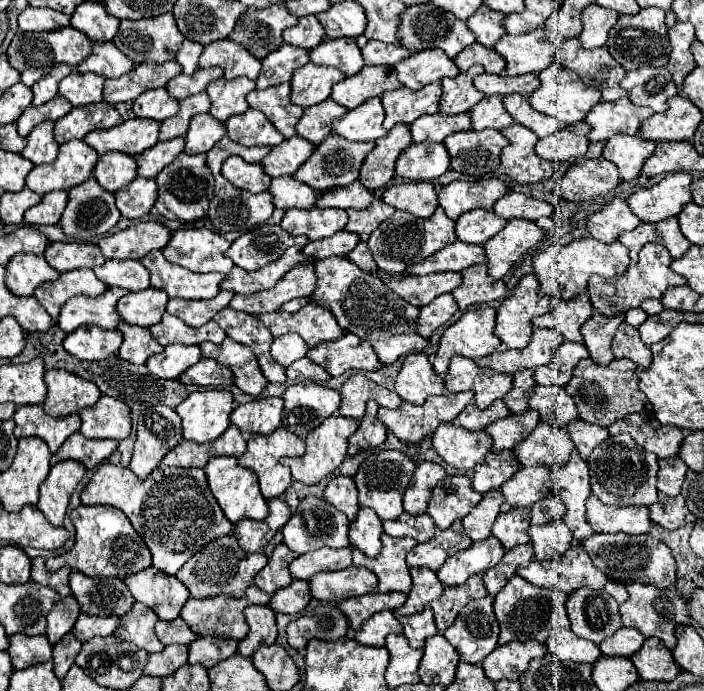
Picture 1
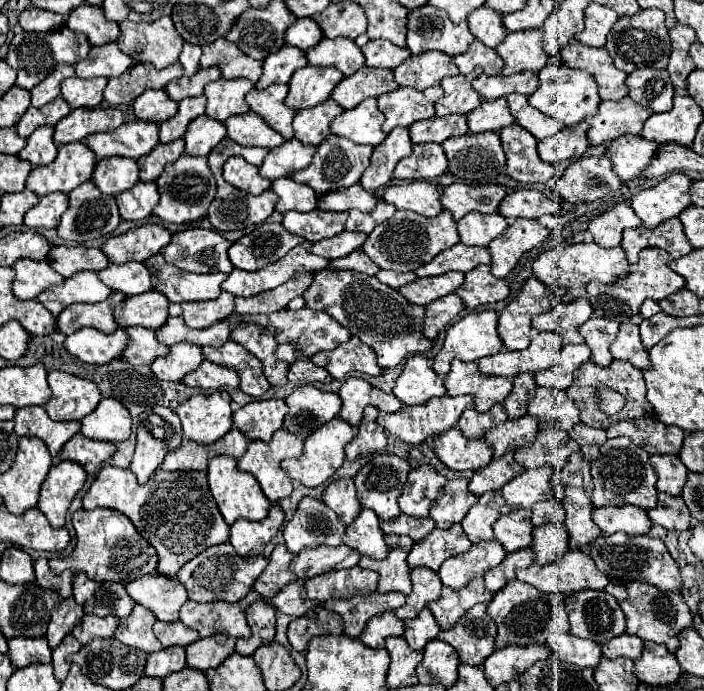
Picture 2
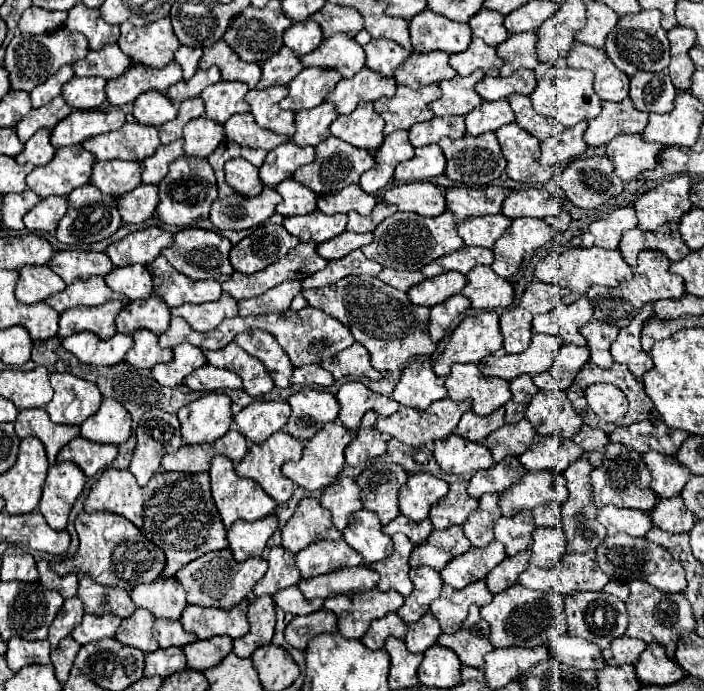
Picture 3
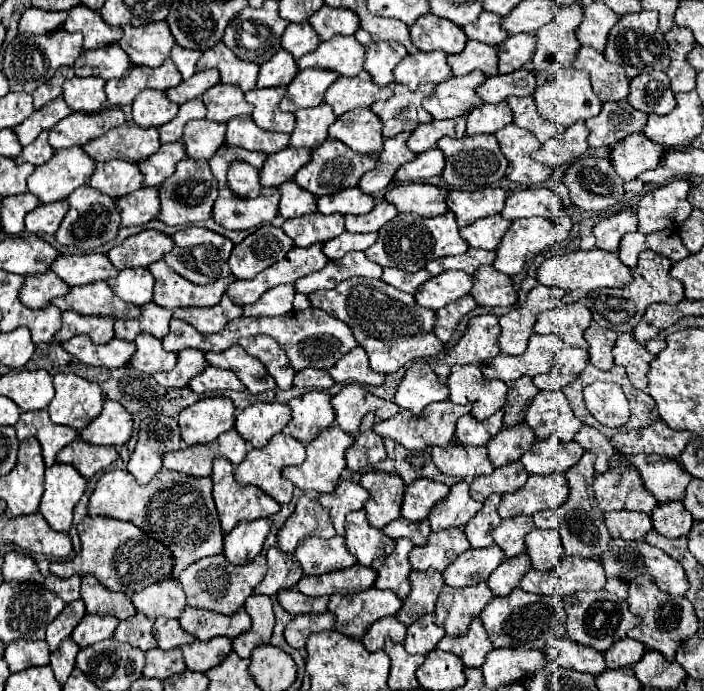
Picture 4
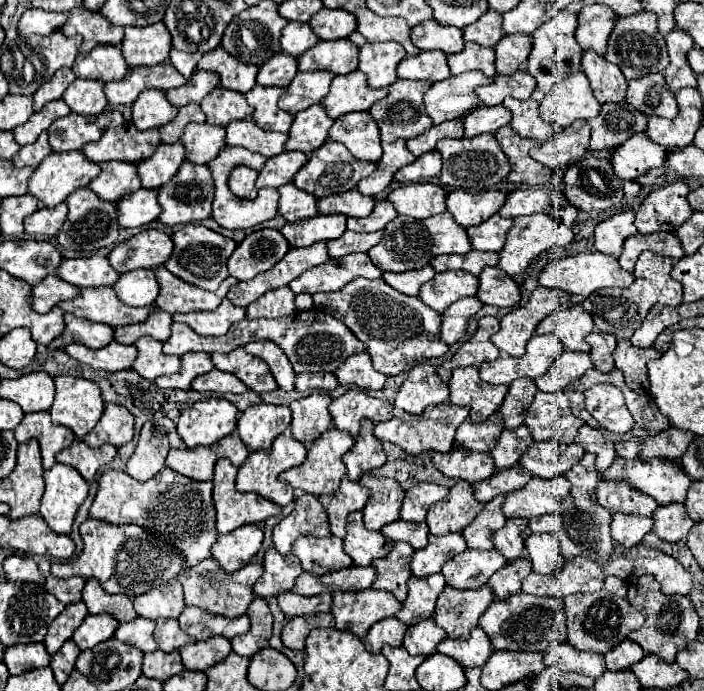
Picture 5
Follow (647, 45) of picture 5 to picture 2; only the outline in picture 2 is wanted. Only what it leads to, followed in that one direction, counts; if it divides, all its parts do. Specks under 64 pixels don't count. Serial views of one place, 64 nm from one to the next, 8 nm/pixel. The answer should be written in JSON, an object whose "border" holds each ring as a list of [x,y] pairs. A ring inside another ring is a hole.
{"border":[[[648,8],[636,12],[634,16],[618,18],[618,22],[612,26],[608,34],[606,50],[612,56],[616,68],[620,68],[626,74],[638,68],[666,68],[670,58],[670,38],[668,28],[664,26],[664,12],[658,8]]]}

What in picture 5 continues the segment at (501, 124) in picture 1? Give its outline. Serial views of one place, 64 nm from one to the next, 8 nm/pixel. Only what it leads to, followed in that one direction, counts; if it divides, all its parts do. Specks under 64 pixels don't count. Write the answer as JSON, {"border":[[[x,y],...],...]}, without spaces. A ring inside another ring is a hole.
{"border":[[[502,104],[500,106],[480,106],[464,118],[464,130],[468,138],[474,138],[484,132],[494,134],[498,128],[510,124],[510,120],[512,116]]]}

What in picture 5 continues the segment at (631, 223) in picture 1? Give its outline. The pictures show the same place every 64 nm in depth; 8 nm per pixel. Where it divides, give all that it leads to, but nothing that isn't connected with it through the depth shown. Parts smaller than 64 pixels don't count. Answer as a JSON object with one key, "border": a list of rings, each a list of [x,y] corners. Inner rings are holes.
{"border":[[[620,212],[614,214],[606,220],[602,220],[596,230],[594,230],[594,246],[610,256],[620,256],[622,252],[622,244],[628,236],[636,234],[636,226],[634,226],[634,212]]]}

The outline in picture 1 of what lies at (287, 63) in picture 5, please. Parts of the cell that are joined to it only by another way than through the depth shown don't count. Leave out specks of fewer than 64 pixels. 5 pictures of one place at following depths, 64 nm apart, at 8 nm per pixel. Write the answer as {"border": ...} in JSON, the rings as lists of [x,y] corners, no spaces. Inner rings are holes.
{"border":[[[282,44],[276,52],[270,52],[262,60],[262,70],[260,70],[260,76],[256,78],[256,88],[264,90],[268,86],[290,82],[294,70],[308,62],[310,62],[308,50],[296,48],[290,44]]]}

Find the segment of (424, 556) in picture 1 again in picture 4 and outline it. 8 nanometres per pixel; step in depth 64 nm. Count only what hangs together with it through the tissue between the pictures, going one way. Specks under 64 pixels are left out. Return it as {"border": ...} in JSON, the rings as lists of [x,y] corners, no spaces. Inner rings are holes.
{"border":[[[448,528],[444,532],[432,532],[428,536],[426,546],[416,546],[410,552],[410,564],[414,570],[424,572],[428,568],[444,570],[448,568],[454,558],[470,548],[468,538],[460,528]]]}

